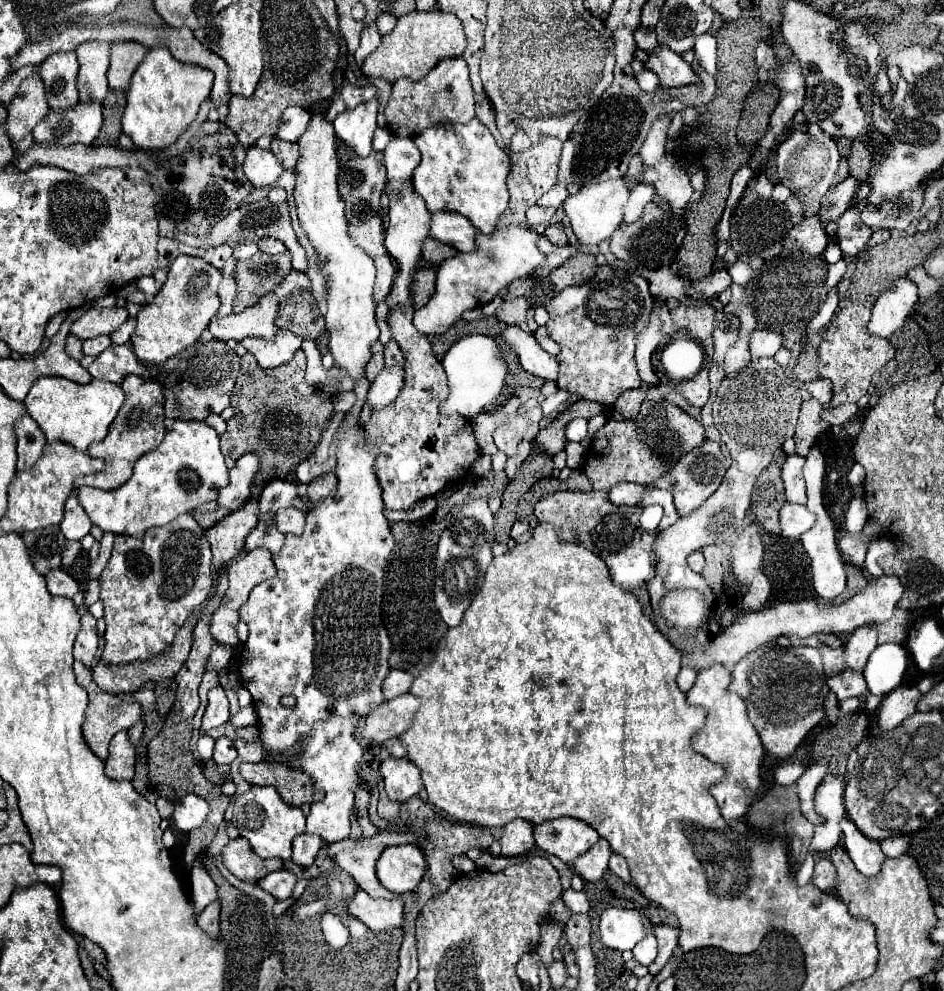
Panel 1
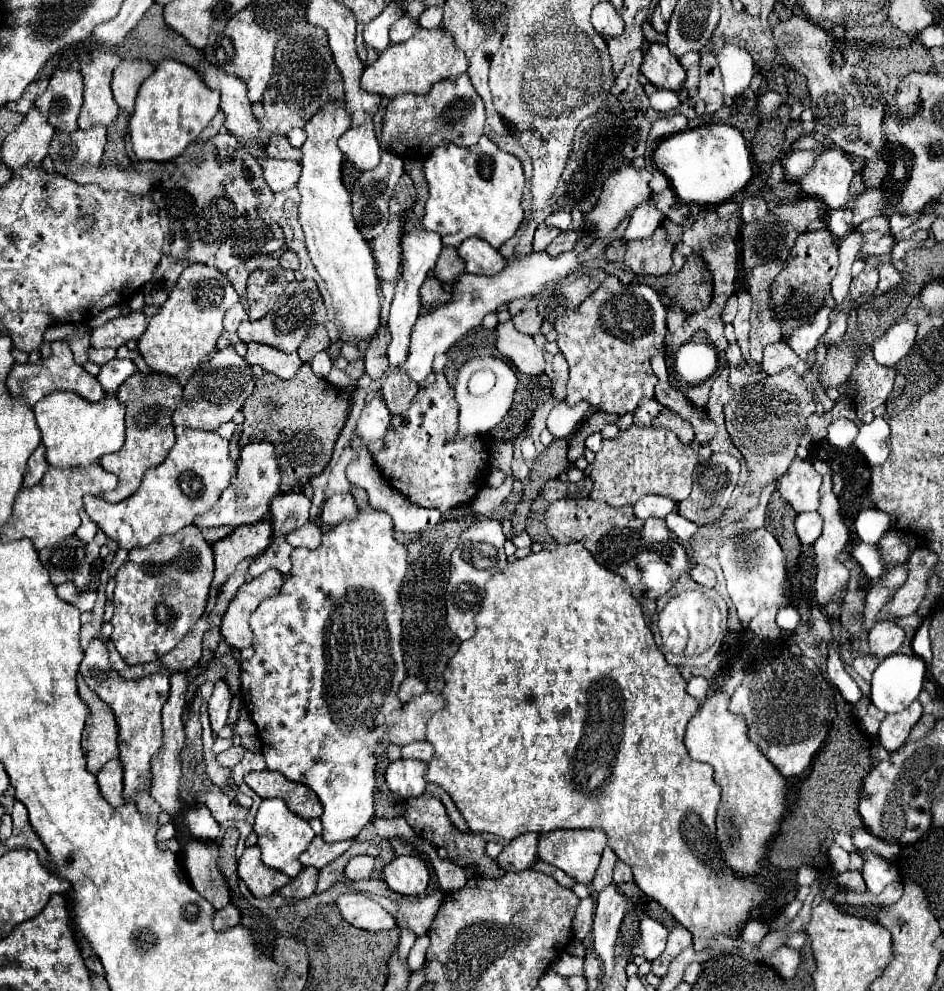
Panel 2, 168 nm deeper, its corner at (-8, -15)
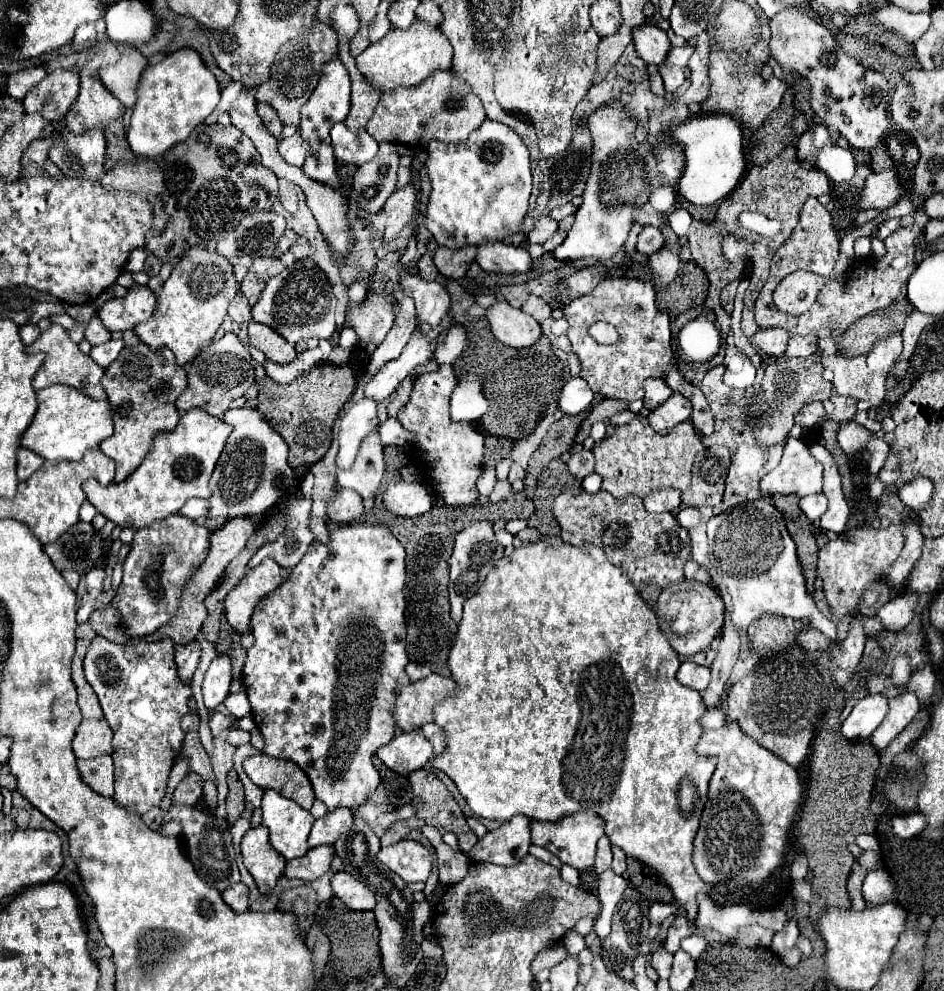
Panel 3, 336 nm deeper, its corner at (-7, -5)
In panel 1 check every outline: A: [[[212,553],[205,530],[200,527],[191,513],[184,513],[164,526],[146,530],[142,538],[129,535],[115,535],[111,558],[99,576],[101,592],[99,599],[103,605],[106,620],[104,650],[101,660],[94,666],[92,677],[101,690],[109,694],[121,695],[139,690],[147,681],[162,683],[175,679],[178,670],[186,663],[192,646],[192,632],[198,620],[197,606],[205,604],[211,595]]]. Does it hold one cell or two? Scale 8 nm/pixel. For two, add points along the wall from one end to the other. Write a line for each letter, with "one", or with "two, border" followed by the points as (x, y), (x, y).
A: two, border (191, 613), (177, 630), (172, 641), (157, 654), (121, 663), (108, 663), (101, 659)

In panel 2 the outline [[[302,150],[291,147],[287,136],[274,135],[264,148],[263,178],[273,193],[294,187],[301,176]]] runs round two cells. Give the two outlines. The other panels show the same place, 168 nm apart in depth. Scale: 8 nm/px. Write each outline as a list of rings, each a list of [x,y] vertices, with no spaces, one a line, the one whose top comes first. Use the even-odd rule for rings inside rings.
[[[274,135],[267,147],[264,148],[264,157],[290,160],[301,164],[302,150],[291,147],[287,136]]]
[[[264,157],[261,161],[263,178],[273,193],[294,187],[301,176],[301,164],[290,160]]]

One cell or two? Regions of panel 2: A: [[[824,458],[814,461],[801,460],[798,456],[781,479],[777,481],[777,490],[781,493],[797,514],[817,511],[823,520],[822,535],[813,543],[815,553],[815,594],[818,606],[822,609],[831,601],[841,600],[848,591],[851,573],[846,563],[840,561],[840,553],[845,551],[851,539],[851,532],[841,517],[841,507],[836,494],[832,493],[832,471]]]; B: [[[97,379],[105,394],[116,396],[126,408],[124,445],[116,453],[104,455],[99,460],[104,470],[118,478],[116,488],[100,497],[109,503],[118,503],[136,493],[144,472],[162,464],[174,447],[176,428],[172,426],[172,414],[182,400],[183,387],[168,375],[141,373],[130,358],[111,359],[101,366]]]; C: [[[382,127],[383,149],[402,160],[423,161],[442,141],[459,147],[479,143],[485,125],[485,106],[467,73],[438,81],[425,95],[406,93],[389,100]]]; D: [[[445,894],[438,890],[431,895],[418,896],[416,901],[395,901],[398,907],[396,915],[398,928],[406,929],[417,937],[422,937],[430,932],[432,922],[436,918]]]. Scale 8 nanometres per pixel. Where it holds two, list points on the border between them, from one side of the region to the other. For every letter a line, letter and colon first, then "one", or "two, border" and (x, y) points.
A: two, border (812, 461), (813, 468), (821, 476), (817, 510)
B: two, border (138, 371), (132, 374), (120, 386), (115, 395)
C: one
D: one

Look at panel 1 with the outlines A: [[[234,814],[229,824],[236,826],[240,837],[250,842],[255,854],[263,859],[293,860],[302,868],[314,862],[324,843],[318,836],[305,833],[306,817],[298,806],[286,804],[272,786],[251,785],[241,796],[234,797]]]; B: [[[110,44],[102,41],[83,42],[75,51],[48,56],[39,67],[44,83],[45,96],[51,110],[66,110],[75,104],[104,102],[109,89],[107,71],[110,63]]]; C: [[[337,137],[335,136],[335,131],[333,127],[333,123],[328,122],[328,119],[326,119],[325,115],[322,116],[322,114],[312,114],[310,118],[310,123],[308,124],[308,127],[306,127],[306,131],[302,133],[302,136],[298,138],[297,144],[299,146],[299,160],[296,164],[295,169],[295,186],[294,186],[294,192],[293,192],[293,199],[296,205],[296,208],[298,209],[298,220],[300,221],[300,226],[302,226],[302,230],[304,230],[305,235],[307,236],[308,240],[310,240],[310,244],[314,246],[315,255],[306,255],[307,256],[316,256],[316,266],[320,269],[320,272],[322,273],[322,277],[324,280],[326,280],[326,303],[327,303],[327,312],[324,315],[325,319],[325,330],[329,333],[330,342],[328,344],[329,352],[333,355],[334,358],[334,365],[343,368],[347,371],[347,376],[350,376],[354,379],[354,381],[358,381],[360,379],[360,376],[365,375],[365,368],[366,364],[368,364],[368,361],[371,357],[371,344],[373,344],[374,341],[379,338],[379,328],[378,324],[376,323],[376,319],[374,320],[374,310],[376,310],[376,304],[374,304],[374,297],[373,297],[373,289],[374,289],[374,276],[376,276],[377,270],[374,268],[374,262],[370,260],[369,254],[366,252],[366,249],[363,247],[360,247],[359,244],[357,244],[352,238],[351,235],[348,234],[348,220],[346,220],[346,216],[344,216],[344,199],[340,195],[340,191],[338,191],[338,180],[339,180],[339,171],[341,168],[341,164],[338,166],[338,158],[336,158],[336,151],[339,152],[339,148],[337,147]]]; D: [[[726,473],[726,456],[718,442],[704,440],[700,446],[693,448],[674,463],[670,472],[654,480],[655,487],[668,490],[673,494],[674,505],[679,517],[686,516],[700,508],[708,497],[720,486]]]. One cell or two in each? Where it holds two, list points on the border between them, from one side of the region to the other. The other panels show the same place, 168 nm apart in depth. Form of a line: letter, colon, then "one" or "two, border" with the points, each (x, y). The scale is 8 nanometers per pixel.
A: two, border (304, 833), (296, 835), (291, 840), (291, 858)
B: two, border (75, 51), (78, 63), (76, 87), (79, 102)
C: one
D: one

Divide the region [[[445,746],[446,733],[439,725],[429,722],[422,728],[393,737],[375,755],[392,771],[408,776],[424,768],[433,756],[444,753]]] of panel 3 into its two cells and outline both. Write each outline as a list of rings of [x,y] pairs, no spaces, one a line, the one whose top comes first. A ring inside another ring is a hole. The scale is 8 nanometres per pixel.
[[[434,722],[425,723],[421,728],[421,731],[423,732],[424,737],[431,741],[434,756],[444,753],[446,733],[439,725],[436,725]]]
[[[421,728],[393,737],[375,755],[386,767],[403,776],[424,768],[434,756],[432,743],[424,737]]]

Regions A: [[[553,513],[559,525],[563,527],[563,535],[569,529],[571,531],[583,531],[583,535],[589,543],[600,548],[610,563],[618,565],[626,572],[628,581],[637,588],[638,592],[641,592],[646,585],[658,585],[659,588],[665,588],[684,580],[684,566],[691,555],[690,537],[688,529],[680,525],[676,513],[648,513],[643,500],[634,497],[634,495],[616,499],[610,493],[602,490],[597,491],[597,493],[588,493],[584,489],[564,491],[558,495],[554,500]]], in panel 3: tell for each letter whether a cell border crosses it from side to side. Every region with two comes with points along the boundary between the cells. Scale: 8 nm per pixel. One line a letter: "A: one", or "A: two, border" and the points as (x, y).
A: one

